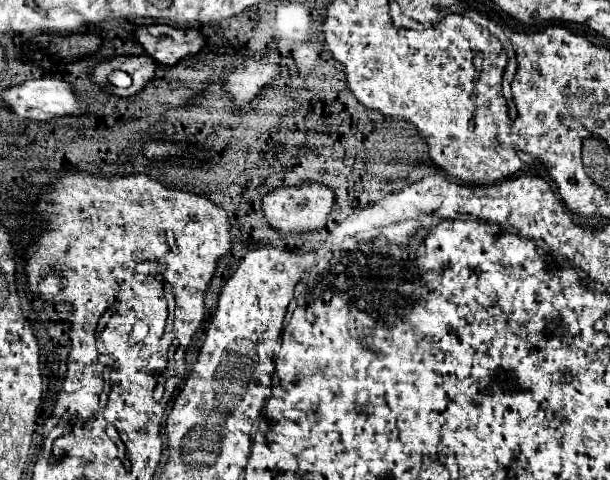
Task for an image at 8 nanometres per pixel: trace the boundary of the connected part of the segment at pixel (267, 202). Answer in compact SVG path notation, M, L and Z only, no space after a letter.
M303 184L299 188L277 188L263 198L265 220L281 236L305 234L305 232L323 228L331 208L333 208L333 190L329 190L327 186L317 186L317 184Z

